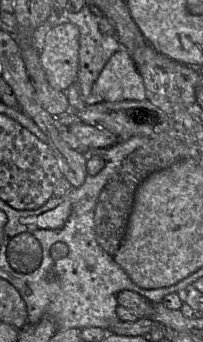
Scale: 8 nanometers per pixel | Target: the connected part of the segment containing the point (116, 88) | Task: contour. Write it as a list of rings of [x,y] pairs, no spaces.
[[[124,46],[108,60],[95,81],[92,92],[102,102],[147,100],[143,78]]]

